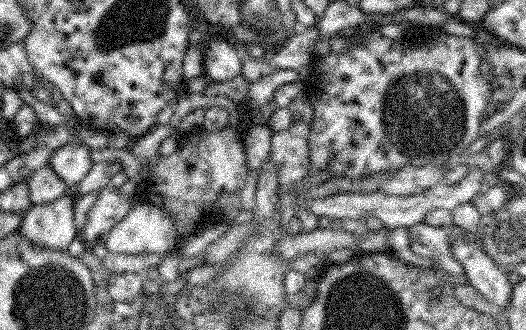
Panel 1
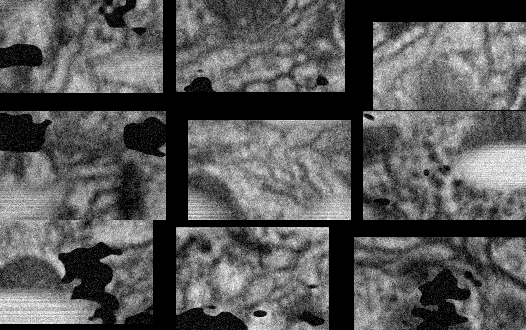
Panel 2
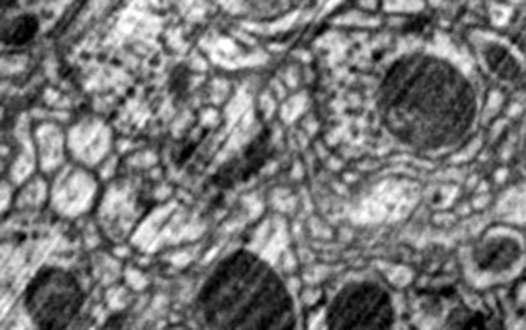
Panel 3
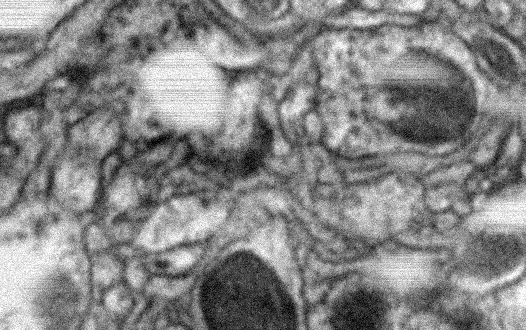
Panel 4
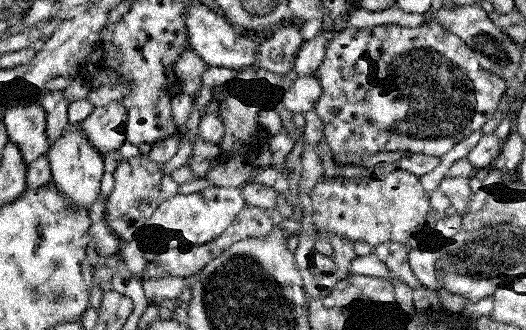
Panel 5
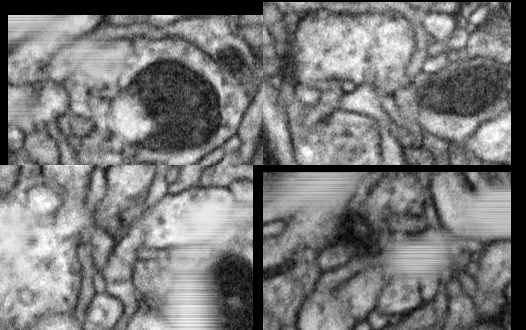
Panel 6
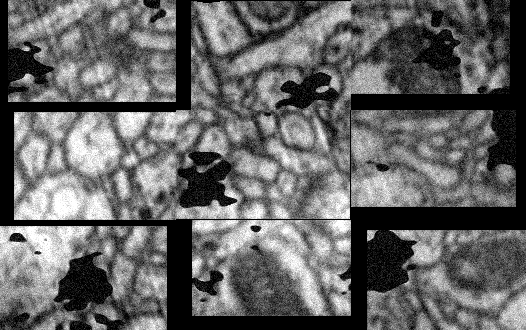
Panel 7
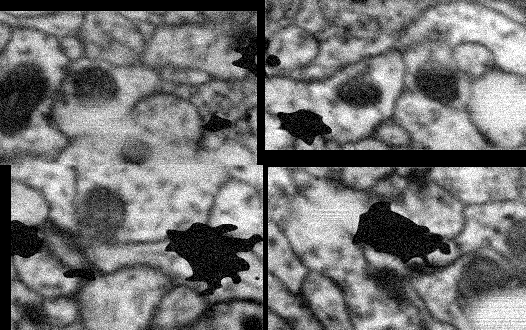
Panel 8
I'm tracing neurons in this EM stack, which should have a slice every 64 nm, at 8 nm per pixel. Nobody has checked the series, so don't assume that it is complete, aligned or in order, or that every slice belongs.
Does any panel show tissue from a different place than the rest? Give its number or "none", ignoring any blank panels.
8

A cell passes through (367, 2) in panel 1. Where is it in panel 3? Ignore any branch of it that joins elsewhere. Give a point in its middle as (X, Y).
(394, 2)

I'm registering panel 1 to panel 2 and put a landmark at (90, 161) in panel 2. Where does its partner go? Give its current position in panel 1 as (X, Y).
(275, 51)

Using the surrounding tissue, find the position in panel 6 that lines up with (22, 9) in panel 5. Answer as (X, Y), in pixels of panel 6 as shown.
(269, 181)

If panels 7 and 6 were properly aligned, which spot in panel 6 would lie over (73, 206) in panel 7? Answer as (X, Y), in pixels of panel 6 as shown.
(50, 205)

